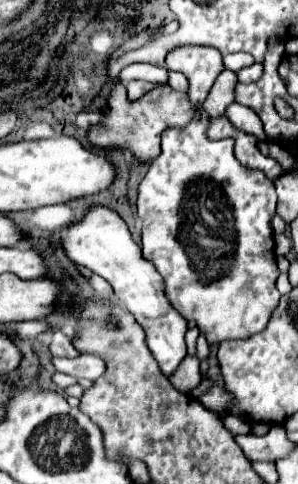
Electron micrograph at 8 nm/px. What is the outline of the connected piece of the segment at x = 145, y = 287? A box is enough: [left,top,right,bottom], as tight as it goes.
[62,205,188,377]

